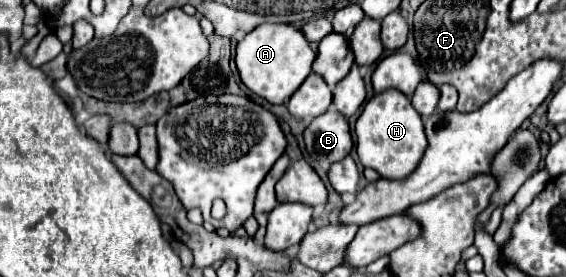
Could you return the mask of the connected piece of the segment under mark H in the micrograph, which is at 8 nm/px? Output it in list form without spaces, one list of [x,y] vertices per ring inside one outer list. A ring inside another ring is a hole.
[[[387,89],[367,101],[355,123],[355,135],[361,165],[375,169],[385,179],[405,179],[411,175],[427,147],[421,115],[413,109],[409,97],[397,89]]]

